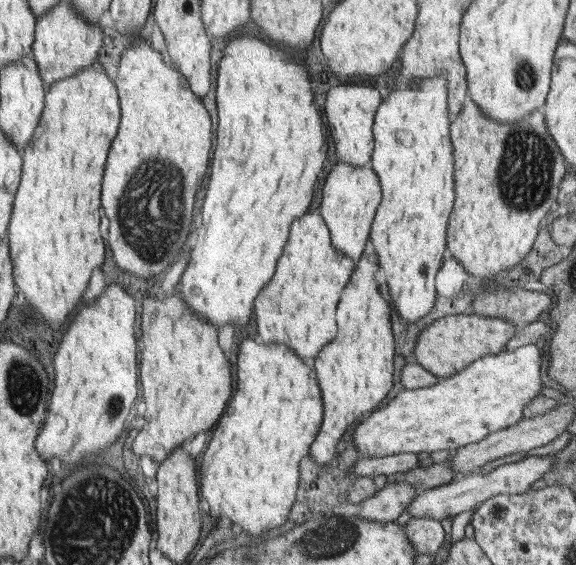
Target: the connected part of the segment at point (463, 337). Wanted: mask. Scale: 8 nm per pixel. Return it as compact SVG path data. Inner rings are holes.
M469 313L448 315L429 323L419 334L412 354L417 364L430 374L443 379L459 373L480 358L503 352L504 346L516 334L518 328L503 318Z

